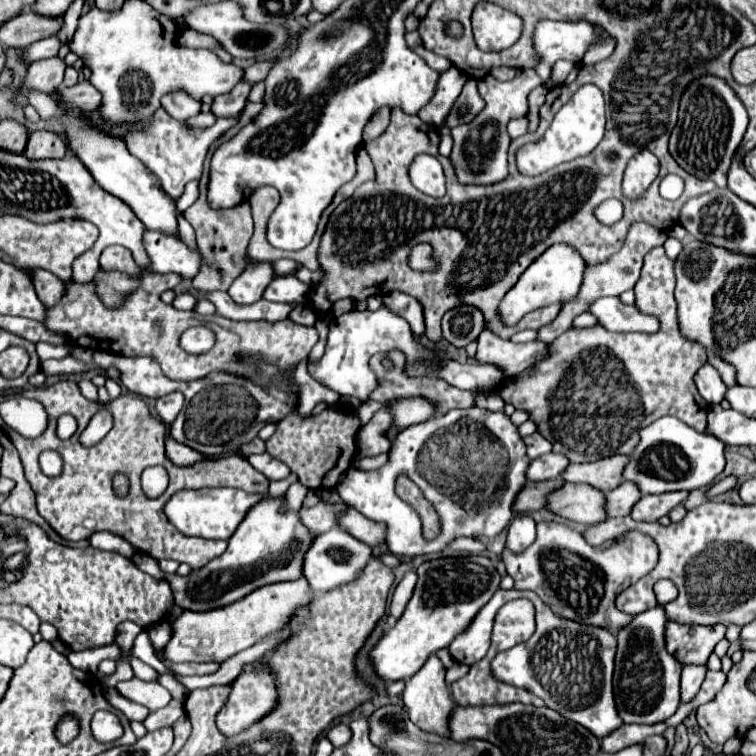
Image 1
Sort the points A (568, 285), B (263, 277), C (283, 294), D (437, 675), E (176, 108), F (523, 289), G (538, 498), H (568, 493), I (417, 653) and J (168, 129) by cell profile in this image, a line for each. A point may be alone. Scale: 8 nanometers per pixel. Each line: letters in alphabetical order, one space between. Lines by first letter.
A F
B
C
D
E
G
H
I
J

